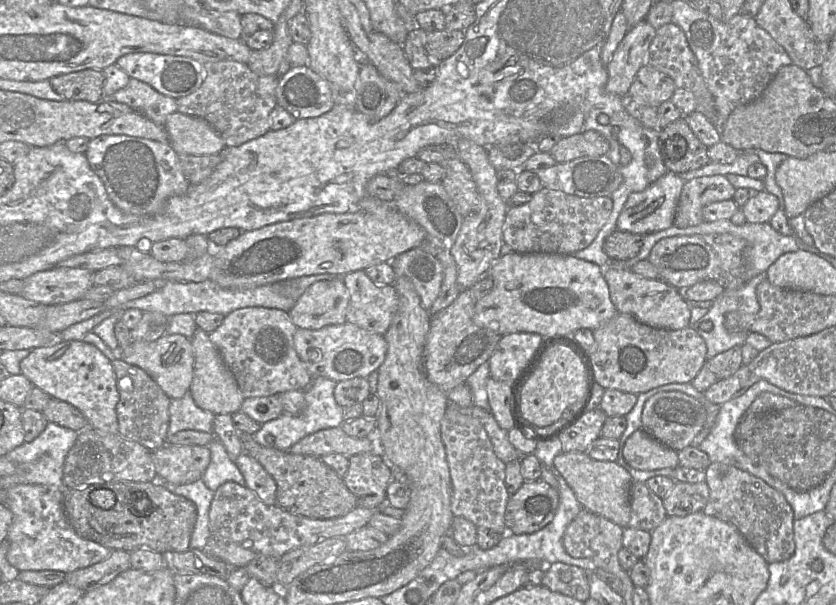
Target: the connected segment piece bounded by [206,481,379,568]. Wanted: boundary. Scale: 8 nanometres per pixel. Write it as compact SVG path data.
M227 481L214 491L210 504L206 551L231 568L246 566L260 556L280 559L297 547L315 544L328 538L345 537L367 526L376 511L379 510L356 506L341 517L311 519L291 514L277 504L267 505L246 485Z

